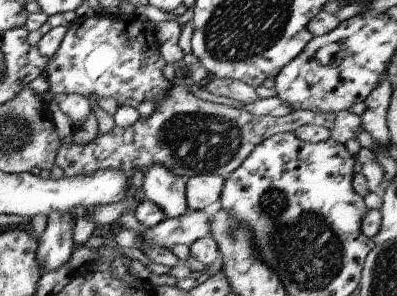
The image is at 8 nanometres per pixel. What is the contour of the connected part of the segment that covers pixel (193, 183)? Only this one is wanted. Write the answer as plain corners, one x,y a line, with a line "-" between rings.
194,175
185,180
185,201
188,208
202,209
219,198
223,178
218,175

